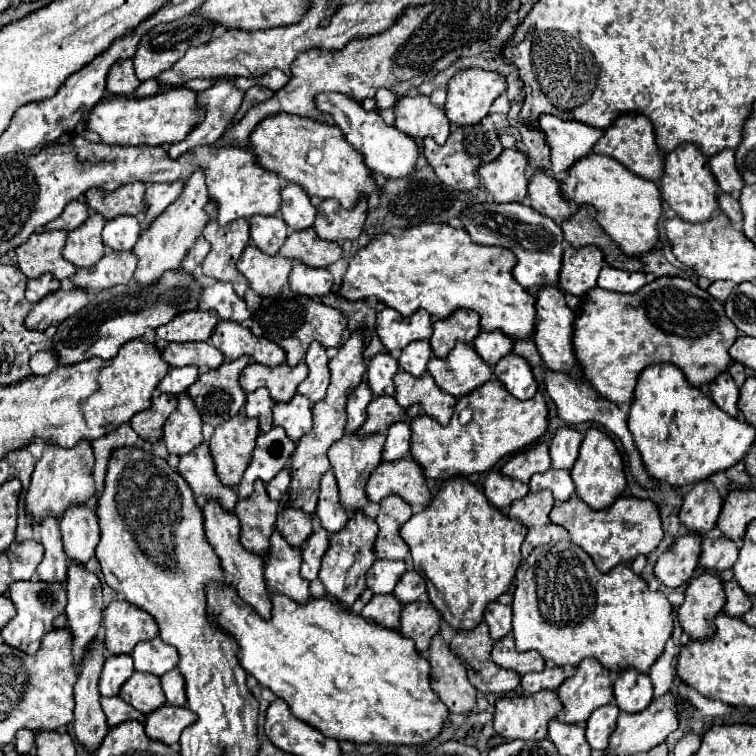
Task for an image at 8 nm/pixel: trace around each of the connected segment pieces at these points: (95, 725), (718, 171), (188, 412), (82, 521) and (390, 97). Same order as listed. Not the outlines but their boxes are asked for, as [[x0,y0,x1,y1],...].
[[74,643,108,753],[708,149,744,193],[164,393,204,455],[60,505,100,565],[374,89,398,109]]

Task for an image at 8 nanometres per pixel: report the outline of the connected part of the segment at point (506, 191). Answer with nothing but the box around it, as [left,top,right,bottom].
[478,149,528,203]

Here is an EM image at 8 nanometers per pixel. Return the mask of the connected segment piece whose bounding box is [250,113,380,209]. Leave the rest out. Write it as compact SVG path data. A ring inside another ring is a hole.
M290 113L266 117L250 133L250 151L260 167L278 173L286 181L302 185L308 195L316 195L320 199L338 199L344 209L350 209L358 199L368 197L372 191L380 193L370 177L370 169L364 165L364 159L348 145L348 141L344 141L340 129L326 125L324 121Z

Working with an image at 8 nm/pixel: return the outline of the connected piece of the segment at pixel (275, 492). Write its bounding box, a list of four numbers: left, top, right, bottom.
[266,469,290,501]

